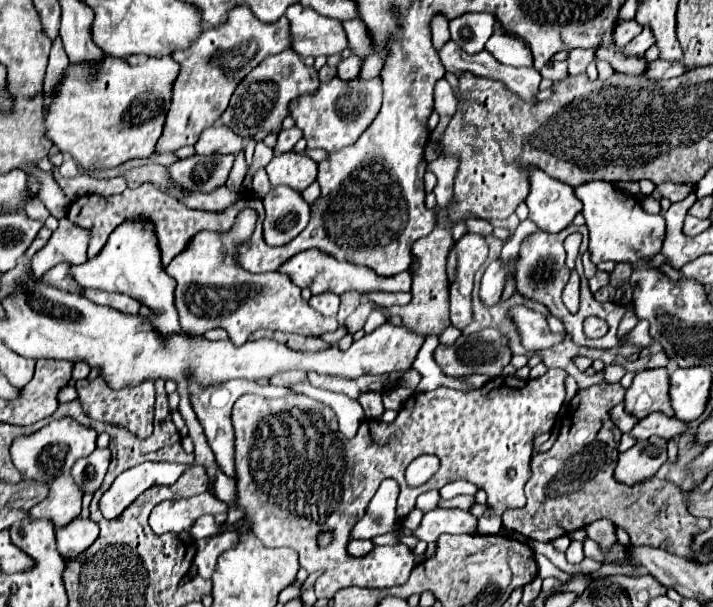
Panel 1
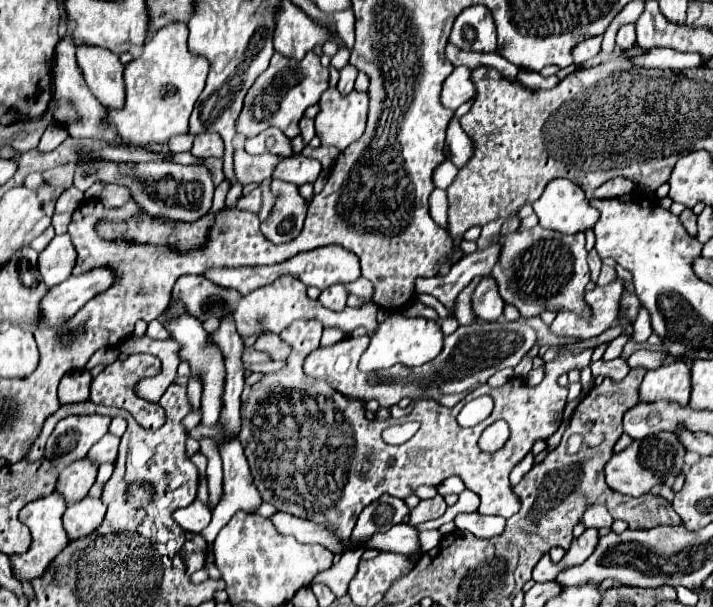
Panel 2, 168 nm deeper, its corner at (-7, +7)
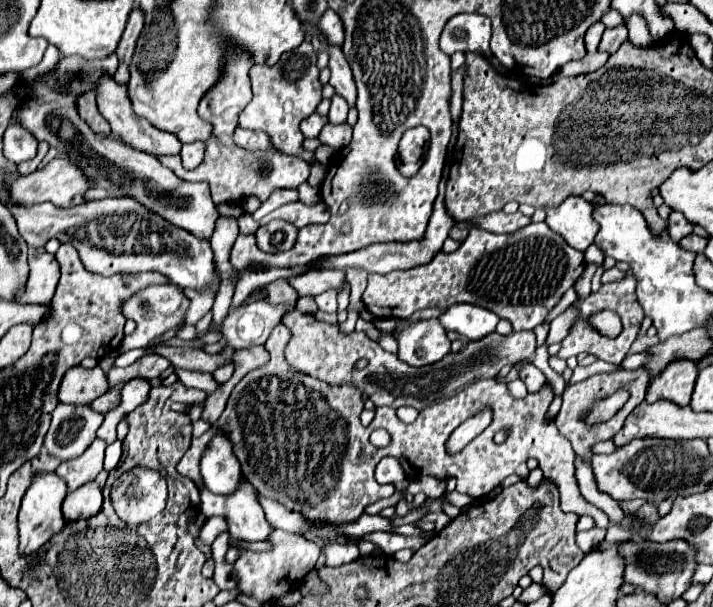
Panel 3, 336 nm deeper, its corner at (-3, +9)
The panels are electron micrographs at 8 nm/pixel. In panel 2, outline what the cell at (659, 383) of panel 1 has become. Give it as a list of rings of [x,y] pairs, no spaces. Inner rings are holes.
[[[684,361],[666,363],[644,375],[640,401],[674,401],[682,407],[690,401],[690,367]]]

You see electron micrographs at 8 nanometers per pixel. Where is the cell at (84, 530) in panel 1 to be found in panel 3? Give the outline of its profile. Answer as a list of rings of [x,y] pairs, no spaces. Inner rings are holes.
[[[92,481],[66,495],[62,503],[62,513],[66,521],[76,521],[96,515],[100,507],[102,507],[102,489]]]

